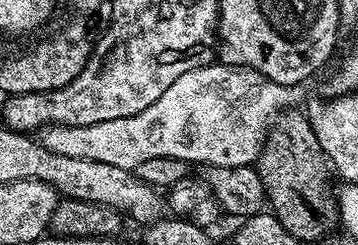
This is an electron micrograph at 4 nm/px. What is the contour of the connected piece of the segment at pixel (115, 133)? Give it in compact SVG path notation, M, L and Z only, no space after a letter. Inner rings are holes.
M212 62L181 74L181 78L177 78L153 106L141 110L141 114L97 122L93 126L49 124L38 133L37 140L53 150L53 154L65 154L65 158L89 158L132 170L145 162L145 158L166 156L192 165L246 168L258 161L269 125L280 114L296 107L303 90L266 80L251 68Z

